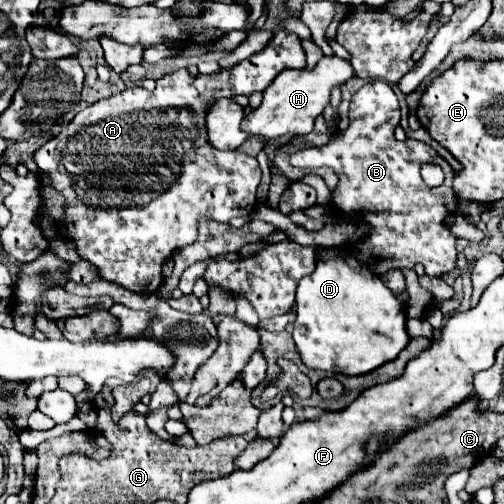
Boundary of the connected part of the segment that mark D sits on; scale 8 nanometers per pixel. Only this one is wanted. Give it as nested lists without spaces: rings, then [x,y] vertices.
[[[325,248],[313,274],[301,278],[297,286],[297,302],[295,302],[297,318],[293,322],[293,340],[303,362],[313,370],[339,372],[347,376],[367,374],[385,362],[397,358],[397,354],[407,346],[409,336],[405,330],[405,306],[395,298],[395,294],[381,282],[377,274],[365,268],[359,260],[351,256],[343,256],[339,248]]]

